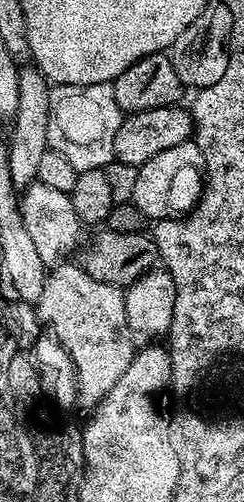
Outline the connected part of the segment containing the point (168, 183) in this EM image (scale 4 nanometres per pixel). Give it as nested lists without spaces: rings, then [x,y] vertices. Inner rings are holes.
[[[195,140],[174,144],[158,156],[150,156],[138,167],[138,180],[134,184],[132,205],[144,213],[145,219],[178,218],[188,213],[196,205],[202,189],[202,167],[206,155]]]

